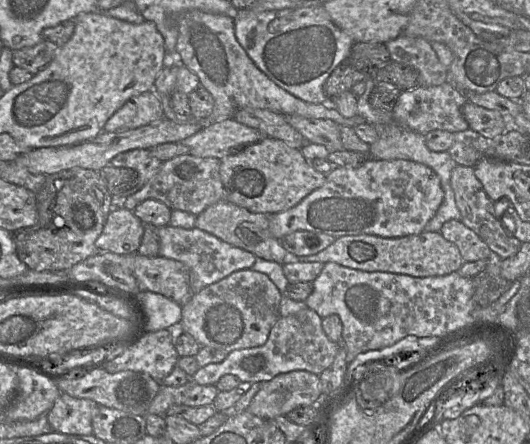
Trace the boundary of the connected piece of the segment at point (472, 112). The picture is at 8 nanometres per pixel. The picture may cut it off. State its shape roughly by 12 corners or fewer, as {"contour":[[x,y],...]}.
{"contour":[[471,101],[461,111],[468,127],[488,141],[510,127],[498,112]]}

